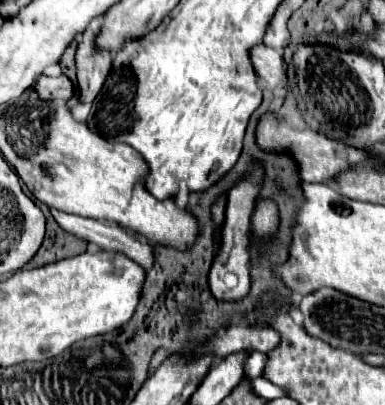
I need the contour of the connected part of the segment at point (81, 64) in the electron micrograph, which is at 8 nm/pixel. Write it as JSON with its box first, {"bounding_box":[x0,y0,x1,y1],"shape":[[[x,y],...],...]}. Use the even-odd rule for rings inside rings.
{"bounding_box":[75,16,111,102],"shape":[[[103,16],[93,18],[93,22],[81,34],[77,44],[75,64],[77,64],[81,102],[91,102],[99,94],[105,76],[111,70],[111,52],[97,46],[97,36],[101,28],[103,28]]]}

